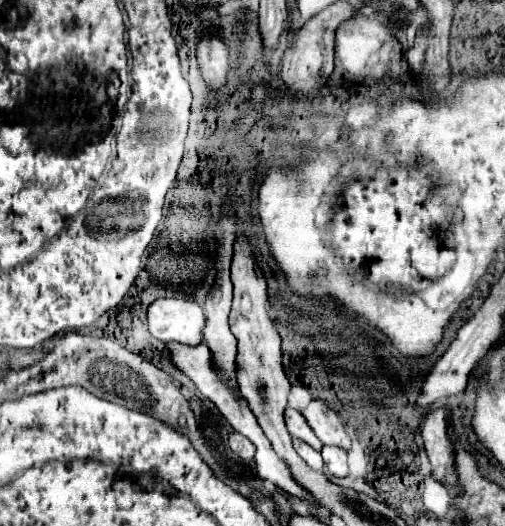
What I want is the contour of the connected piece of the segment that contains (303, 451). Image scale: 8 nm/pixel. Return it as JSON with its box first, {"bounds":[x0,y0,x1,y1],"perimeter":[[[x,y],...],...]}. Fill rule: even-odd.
{"bounds":[292,440,324,470],"perimeter":[[[292,440],[292,442],[294,442],[294,450],[300,454],[300,458],[302,458],[302,460],[306,460],[306,462],[308,462],[308,466],[312,466],[312,468],[316,468],[316,470],[322,470],[324,462],[322,462],[320,452],[316,452],[314,448],[306,446],[302,440]]]}

